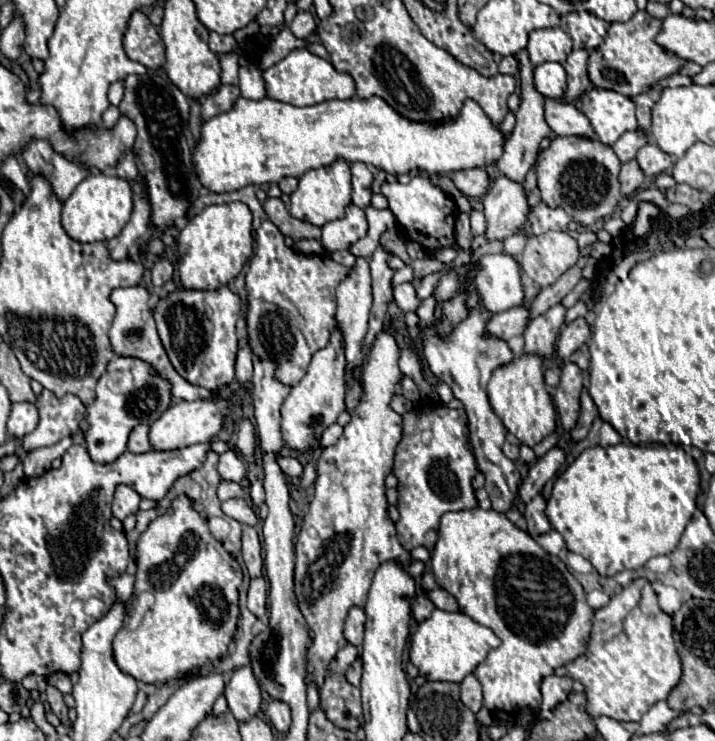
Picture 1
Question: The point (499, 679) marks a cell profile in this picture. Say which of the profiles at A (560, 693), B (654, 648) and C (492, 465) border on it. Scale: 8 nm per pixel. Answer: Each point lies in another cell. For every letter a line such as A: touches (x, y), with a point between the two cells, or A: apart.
A: touches (540, 689)
B: touches (584, 649)
C: touches (498, 511)

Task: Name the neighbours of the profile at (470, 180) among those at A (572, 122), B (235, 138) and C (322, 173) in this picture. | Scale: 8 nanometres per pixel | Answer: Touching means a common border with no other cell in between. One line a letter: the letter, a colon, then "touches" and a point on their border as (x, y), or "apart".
A: apart
B: touches (465, 168)
C: apart

